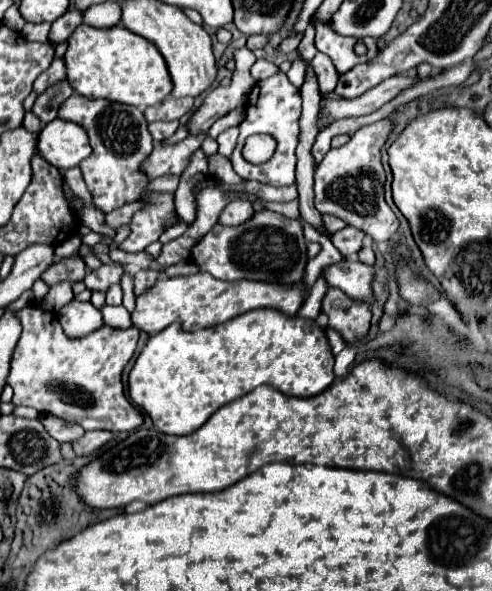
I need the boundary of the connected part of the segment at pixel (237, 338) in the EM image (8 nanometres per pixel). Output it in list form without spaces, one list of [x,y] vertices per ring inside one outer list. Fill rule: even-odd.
[[[257,309],[209,329],[189,333],[181,329],[179,323],[171,323],[167,329],[153,335],[129,373],[129,397],[163,433],[189,435],[197,431],[217,409],[251,393],[263,383],[273,385],[285,395],[311,397],[325,391],[333,381],[333,353],[321,321],[287,317],[275,309]]]

